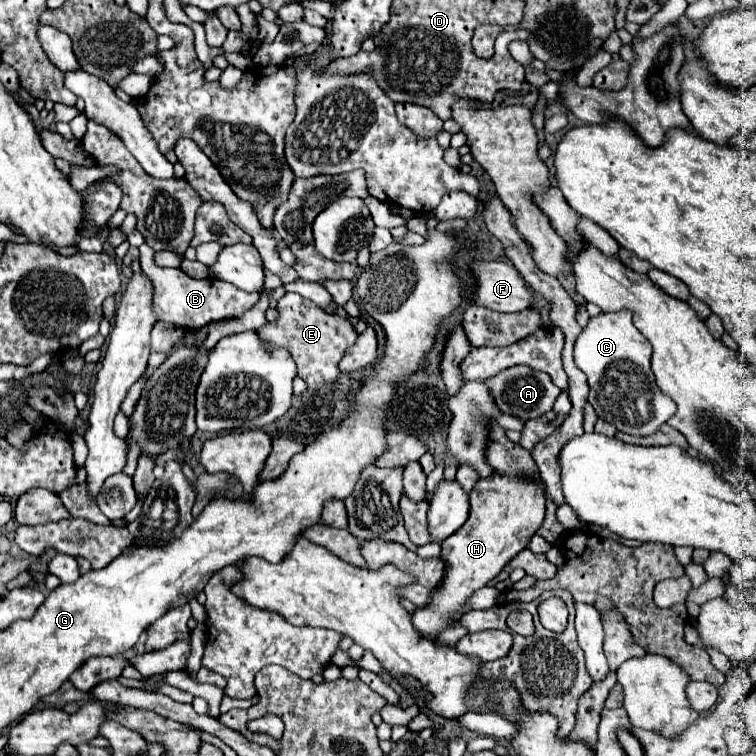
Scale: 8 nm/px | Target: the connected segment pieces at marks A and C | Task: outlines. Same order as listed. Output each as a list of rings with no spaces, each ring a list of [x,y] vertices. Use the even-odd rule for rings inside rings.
[[[524,365],[504,369],[496,377],[492,377],[490,383],[492,383],[492,395],[496,395],[496,403],[500,403],[502,413],[520,417],[524,421],[552,411],[552,405],[560,395],[560,389],[552,383],[552,379],[546,373],[532,371],[530,367],[524,367]]]
[[[630,311],[600,313],[598,317],[592,317],[574,345],[574,361],[586,373],[590,385],[588,403],[600,419],[628,435],[654,435],[660,425],[676,413],[676,403],[656,385],[650,369],[650,353],[652,347],[634,327]]]

